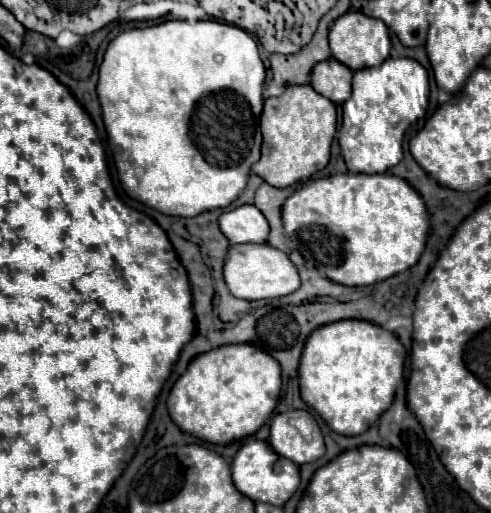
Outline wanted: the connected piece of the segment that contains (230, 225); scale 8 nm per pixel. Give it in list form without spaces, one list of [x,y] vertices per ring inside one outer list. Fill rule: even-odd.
[[[242,205],[226,211],[218,219],[220,231],[232,243],[266,243],[268,221],[254,205]]]

